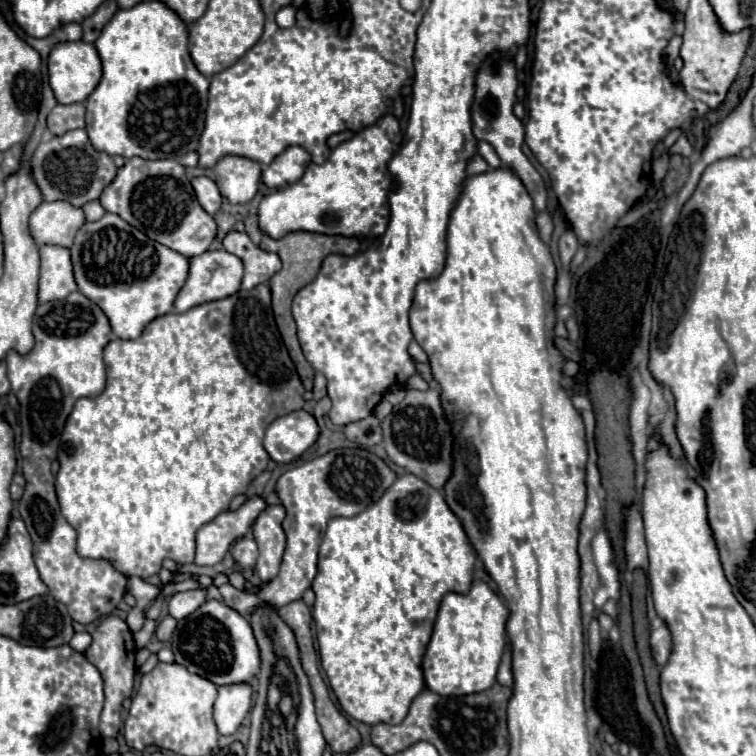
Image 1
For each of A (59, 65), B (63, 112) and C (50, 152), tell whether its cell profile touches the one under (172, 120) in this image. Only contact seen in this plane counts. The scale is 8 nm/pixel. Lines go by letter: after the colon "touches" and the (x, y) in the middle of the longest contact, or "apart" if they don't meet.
A: touches (100, 71)
B: touches (84, 114)
C: touches (94, 146)

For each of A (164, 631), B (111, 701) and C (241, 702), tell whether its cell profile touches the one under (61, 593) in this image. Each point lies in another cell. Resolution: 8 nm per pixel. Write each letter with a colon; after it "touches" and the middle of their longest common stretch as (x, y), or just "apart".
A: apart
B: touches (101, 619)
C: apart

